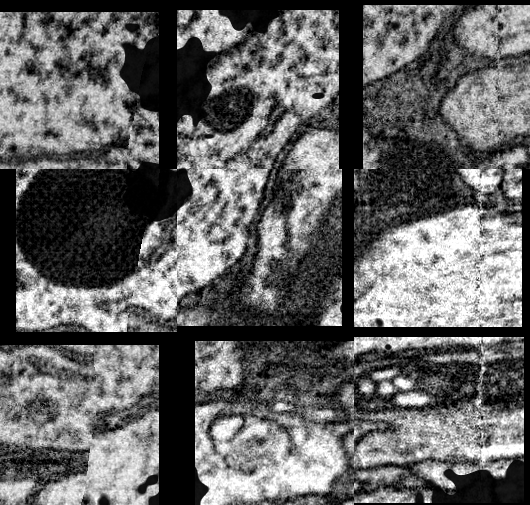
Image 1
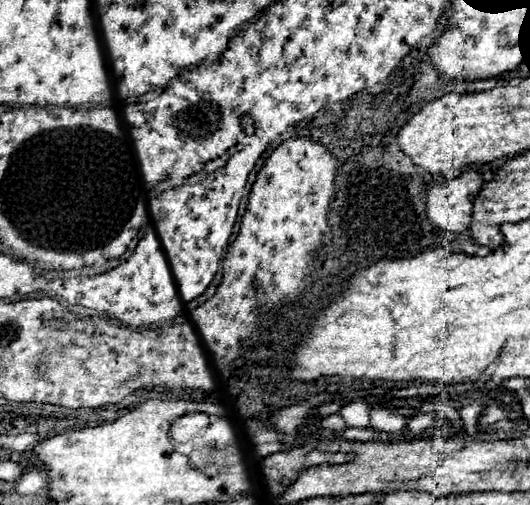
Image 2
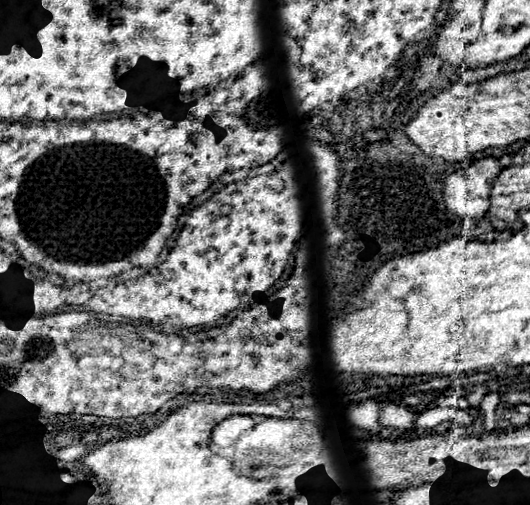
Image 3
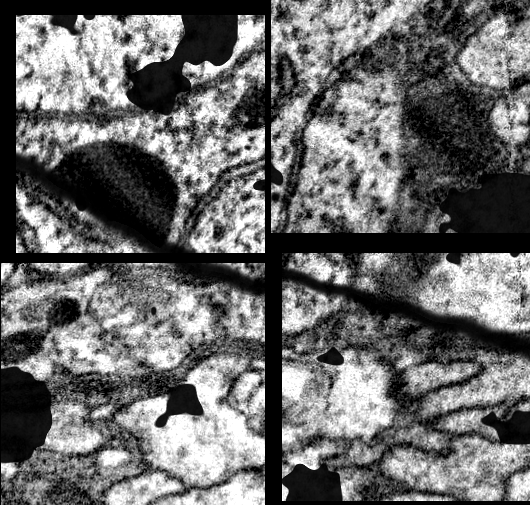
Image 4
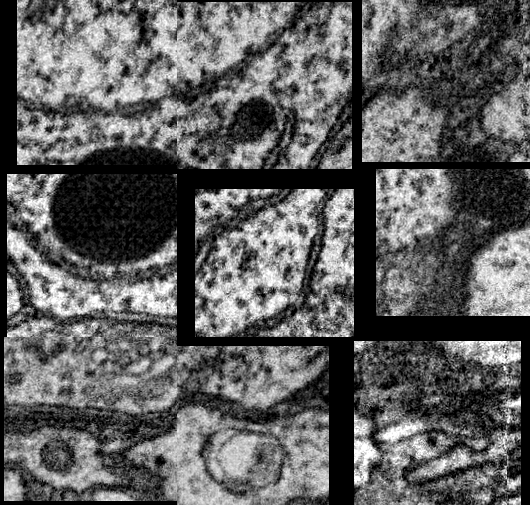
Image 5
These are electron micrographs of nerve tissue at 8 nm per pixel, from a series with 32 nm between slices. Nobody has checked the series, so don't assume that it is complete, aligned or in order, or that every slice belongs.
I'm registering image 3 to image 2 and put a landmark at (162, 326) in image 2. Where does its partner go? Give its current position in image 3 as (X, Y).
(205, 331)

